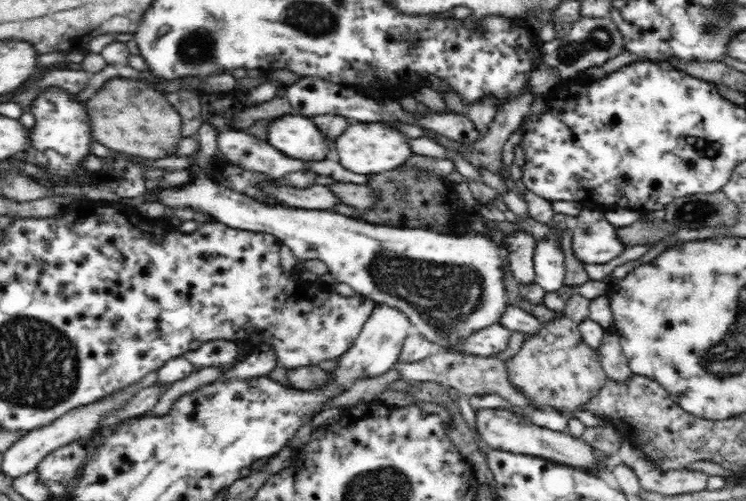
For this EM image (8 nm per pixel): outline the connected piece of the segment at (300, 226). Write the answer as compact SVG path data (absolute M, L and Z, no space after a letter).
M203 121L197 130L200 149L196 154L199 170L192 188L184 192L172 192L170 188L154 192L148 200L158 201L170 209L203 210L213 221L227 224L230 228L249 229L274 235L298 258L295 266L305 270L304 262L318 258L327 266L327 272L317 276L328 288L337 283L350 284L357 294L374 302L395 306L403 310L416 326L416 330L442 350L455 350L472 334L484 331L496 324L507 311L504 272L511 264L510 244L494 242L478 232L466 236L440 234L422 228L388 228L376 226L371 221L354 220L338 212L305 210L296 208L264 208L264 204L252 204L239 192L220 188L220 183L198 180L208 176L207 167L212 156L218 155L218 133L210 122Z

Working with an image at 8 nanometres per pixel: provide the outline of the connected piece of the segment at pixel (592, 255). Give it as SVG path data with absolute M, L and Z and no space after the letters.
M584 209L572 222L572 252L578 261L588 264L606 264L620 256L626 246L618 239L618 229L607 222L597 211Z

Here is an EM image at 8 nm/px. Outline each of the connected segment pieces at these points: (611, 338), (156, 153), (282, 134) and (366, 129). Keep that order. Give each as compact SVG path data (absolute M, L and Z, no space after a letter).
M607 332L600 348L597 348L597 352L599 353L600 364L610 380L624 382L628 376L632 375L630 365L628 365L616 334Z
M114 77L104 84L106 86L87 101L87 109L90 110L91 127L94 129L96 142L116 152L152 160L178 152L182 139L182 118L165 96L156 90L150 90L145 82L136 79Z
M293 114L277 117L267 126L267 142L281 154L300 160L326 159L330 148L311 119Z
M351 122L336 138L336 152L339 163L350 172L373 175L400 168L412 154L404 136L398 129L383 123Z

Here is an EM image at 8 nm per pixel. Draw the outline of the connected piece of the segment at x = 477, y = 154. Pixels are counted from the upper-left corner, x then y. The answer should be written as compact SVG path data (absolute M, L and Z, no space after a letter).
M529 84L527 90L521 94L518 99L512 99L511 103L508 103L507 107L503 108L503 111L495 112L494 121L490 122L486 134L478 140L478 142L474 142L474 144L454 142L449 140L446 136L437 134L436 131L430 129L424 129L424 132L426 132L428 139L433 140L448 151L462 155L472 166L486 168L486 170L490 170L490 172L494 172L494 174L498 174L498 176L502 177L502 170L504 170L504 162L502 162L503 146L506 144L510 135L516 132L522 125L522 122L529 116L533 102L534 91L532 91L532 86Z

